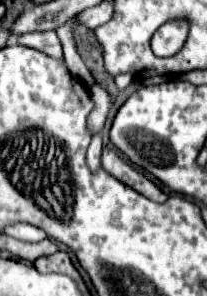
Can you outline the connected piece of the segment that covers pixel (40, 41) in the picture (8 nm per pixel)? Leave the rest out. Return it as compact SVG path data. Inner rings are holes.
M33 31L33 33L23 33L17 37L17 43L23 45L23 47L31 47L31 49L37 49L37 51L43 51L51 57L57 57L61 59L63 57L63 51L61 51L61 43L59 43L59 37L55 31Z

